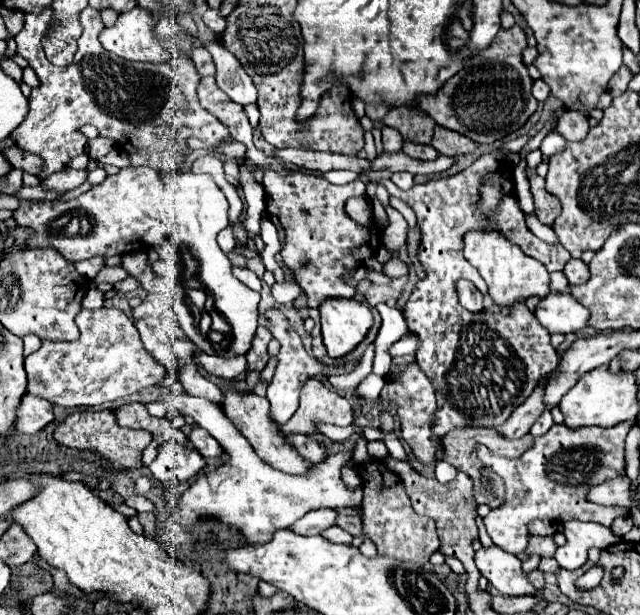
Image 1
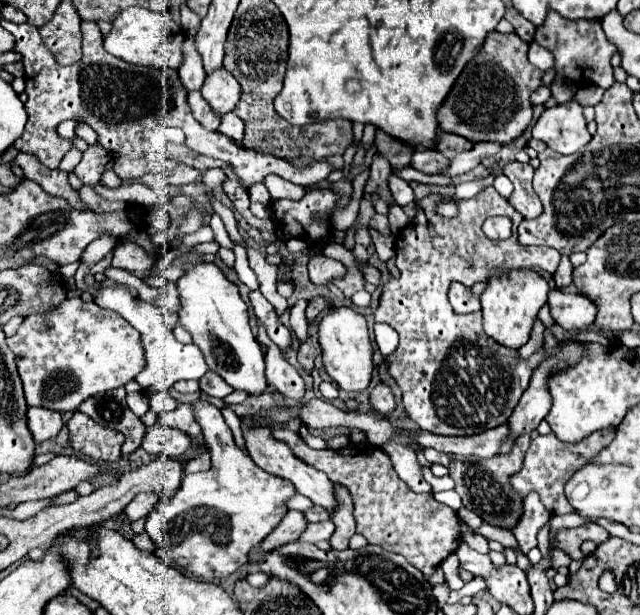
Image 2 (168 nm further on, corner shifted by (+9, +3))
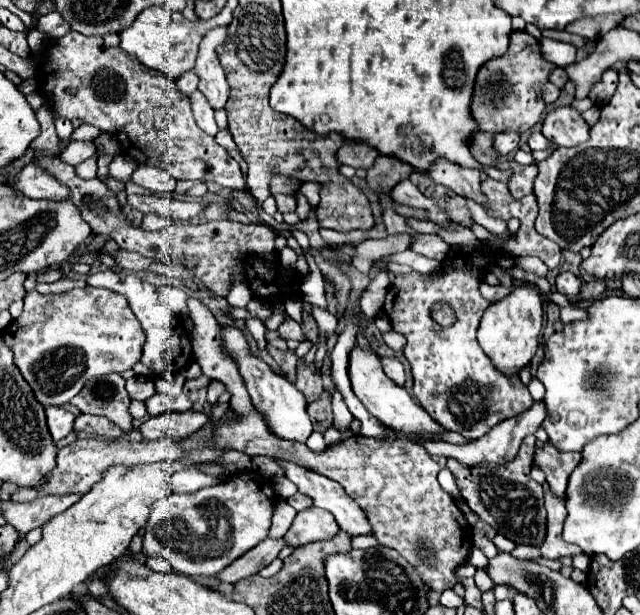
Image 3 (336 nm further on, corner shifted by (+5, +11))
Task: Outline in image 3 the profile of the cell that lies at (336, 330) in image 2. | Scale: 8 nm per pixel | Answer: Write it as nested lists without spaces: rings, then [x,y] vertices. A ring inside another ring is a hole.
[[[359,344],[353,346],[351,354],[349,354],[349,378],[351,378],[351,386],[355,396],[363,402],[363,406],[385,426],[403,432],[403,434],[411,434],[411,436],[421,436],[423,440],[443,432],[443,428],[429,418],[429,414],[411,398],[411,394],[405,388],[399,388],[397,384],[393,384],[381,370],[381,360],[377,356],[375,350],[369,348],[361,348]]]

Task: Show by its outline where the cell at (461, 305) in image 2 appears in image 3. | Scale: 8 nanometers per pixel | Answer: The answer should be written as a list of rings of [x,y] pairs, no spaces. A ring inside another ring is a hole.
[[[481,281],[481,288],[479,290],[481,290],[481,296],[485,300],[489,300],[489,302],[499,300],[499,298],[503,298],[503,296],[509,294],[509,288],[505,288],[505,286],[491,286],[491,284],[487,284],[484,281]]]

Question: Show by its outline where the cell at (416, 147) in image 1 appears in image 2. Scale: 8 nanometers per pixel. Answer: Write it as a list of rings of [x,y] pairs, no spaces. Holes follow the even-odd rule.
[[[417,150],[413,152],[411,166],[423,174],[441,174],[449,168],[449,160],[437,150]]]

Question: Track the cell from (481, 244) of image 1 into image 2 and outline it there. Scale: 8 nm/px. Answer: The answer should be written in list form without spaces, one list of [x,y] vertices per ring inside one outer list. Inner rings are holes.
[[[497,270],[499,274],[495,274],[489,280],[487,290],[481,294],[481,314],[483,314],[483,332],[497,340],[497,344],[519,350],[523,344],[527,344],[533,324],[537,320],[539,310],[545,306],[547,302],[547,280],[543,280],[537,272],[533,270],[509,270],[505,274],[505,270]]]

